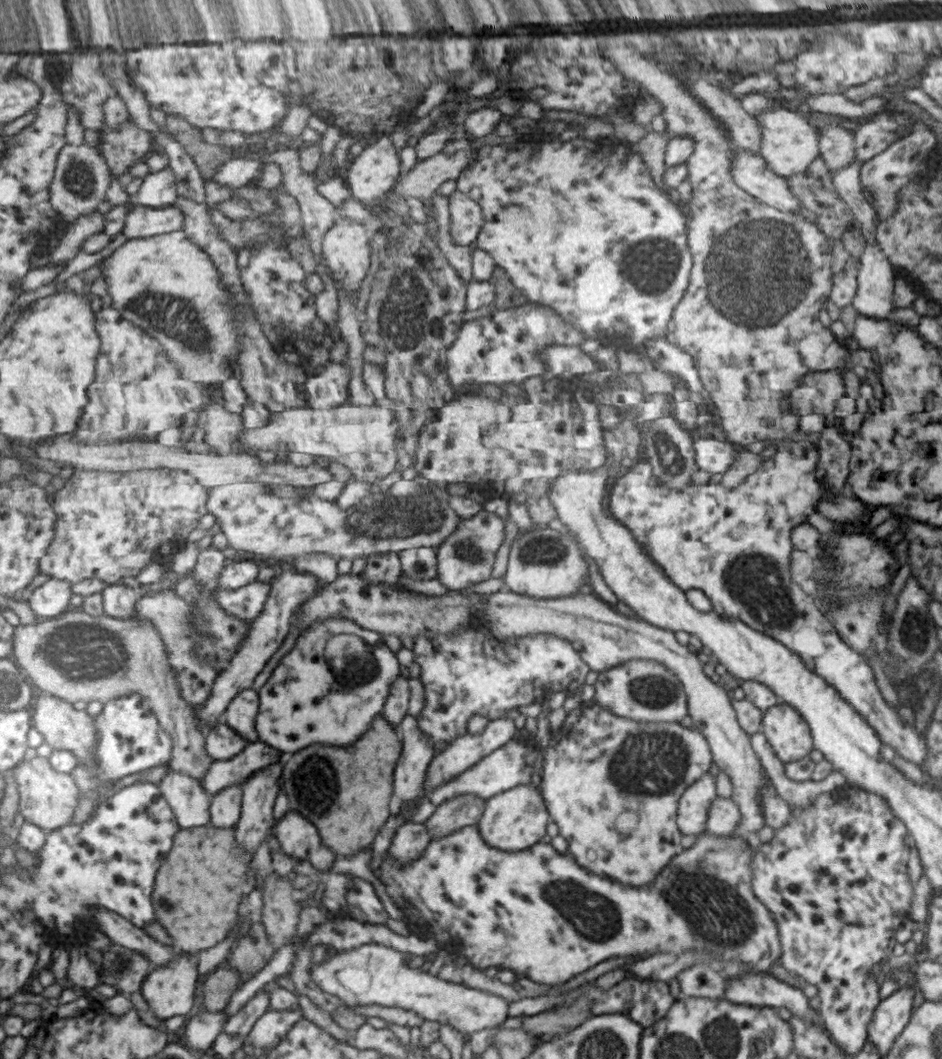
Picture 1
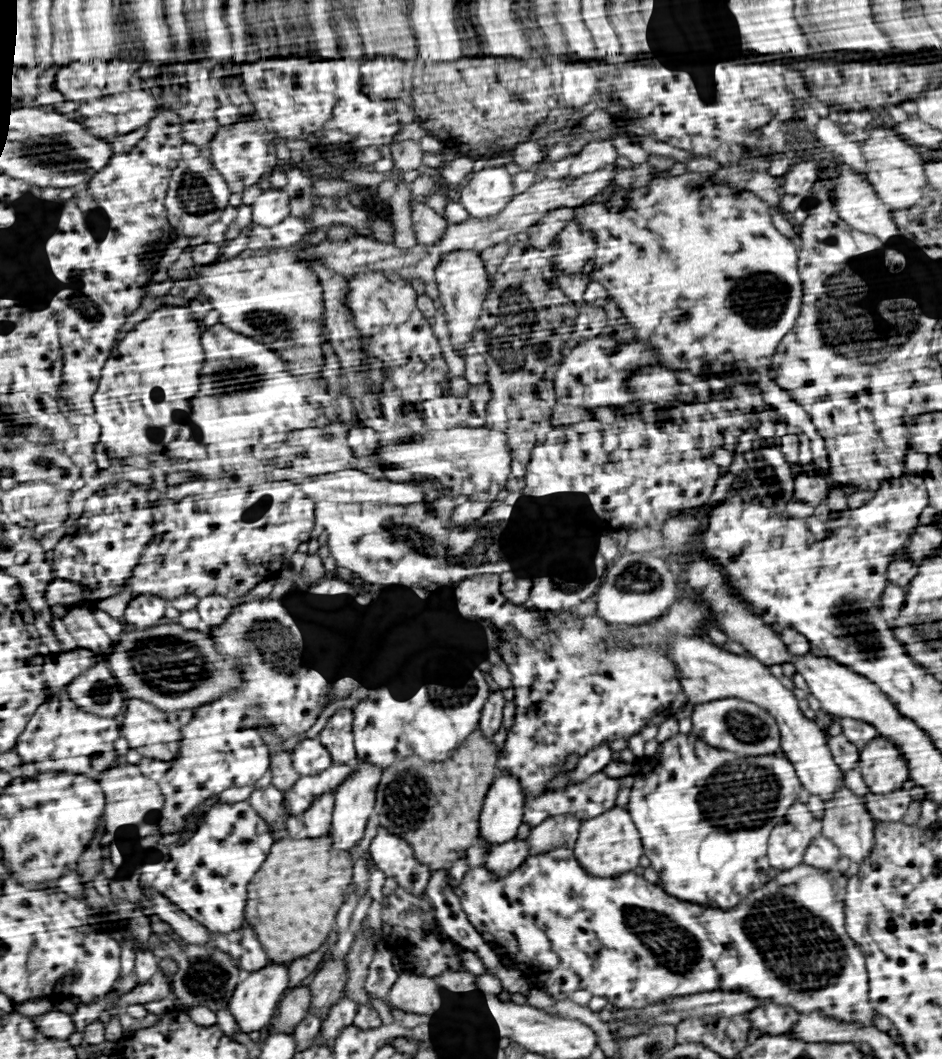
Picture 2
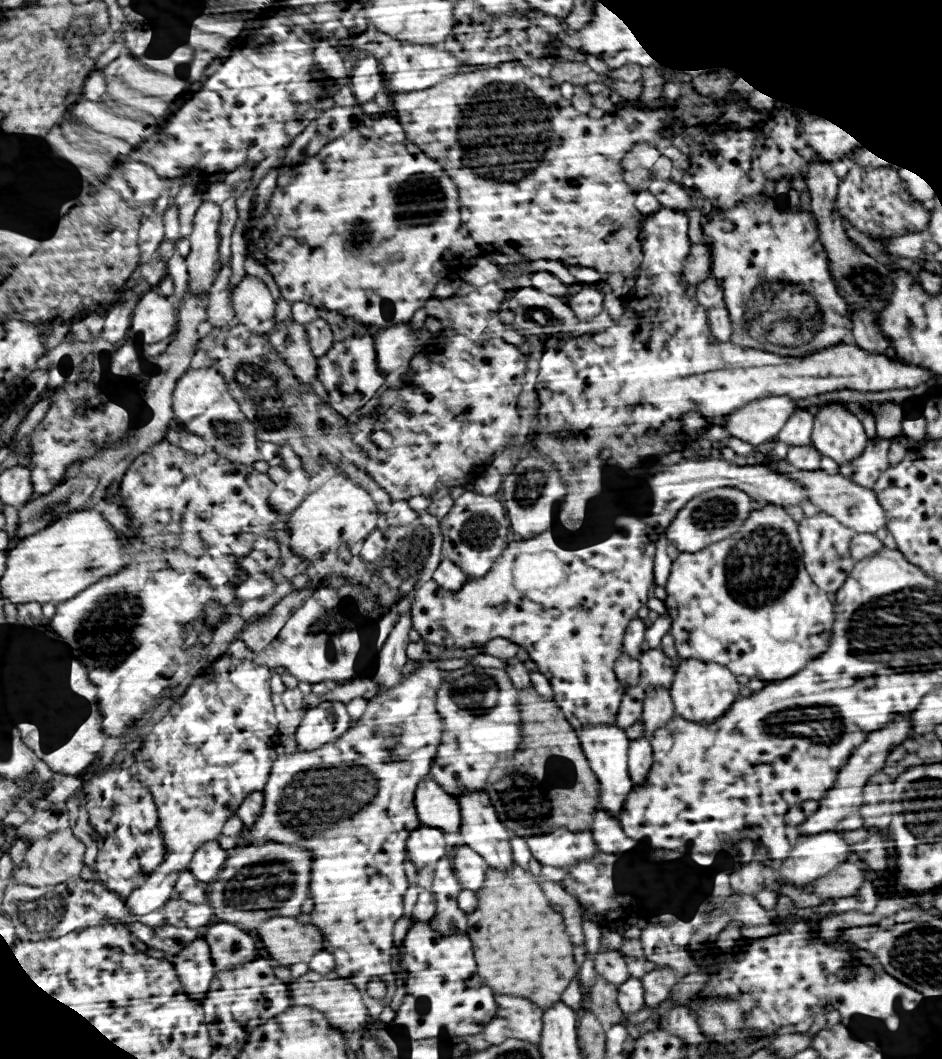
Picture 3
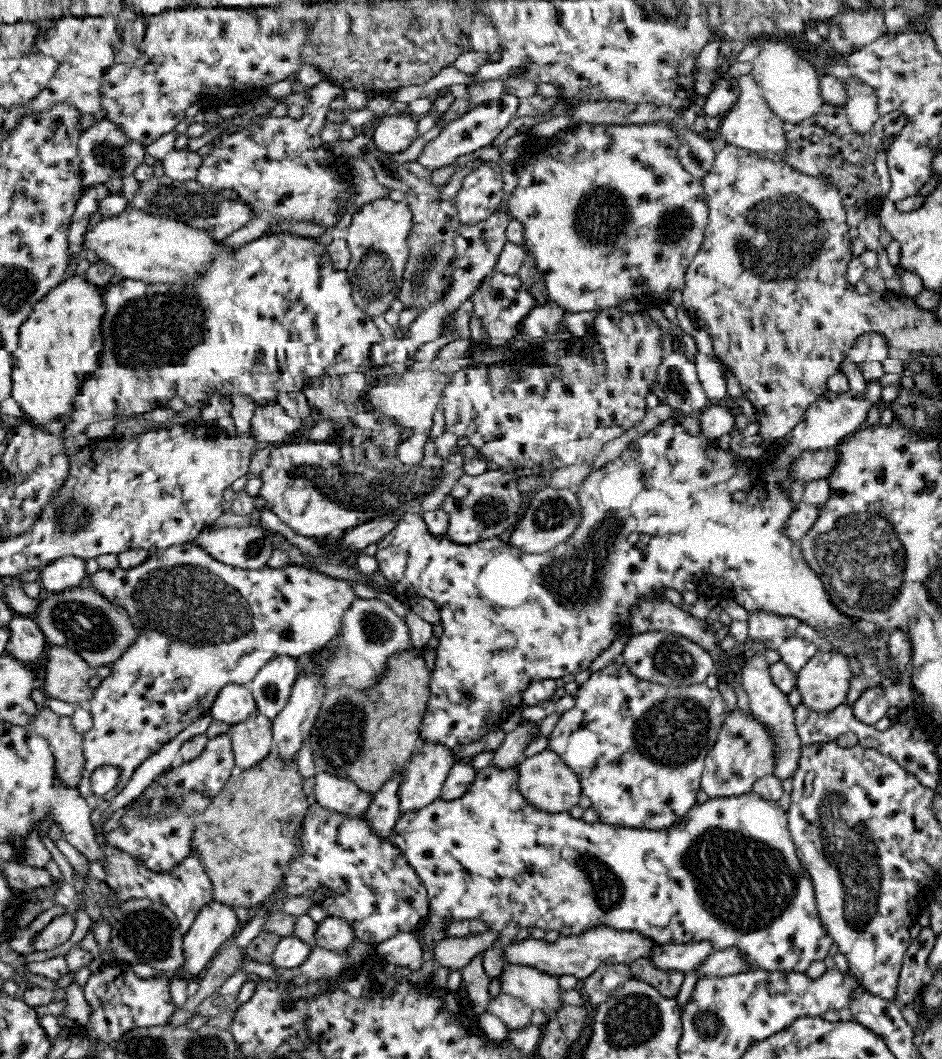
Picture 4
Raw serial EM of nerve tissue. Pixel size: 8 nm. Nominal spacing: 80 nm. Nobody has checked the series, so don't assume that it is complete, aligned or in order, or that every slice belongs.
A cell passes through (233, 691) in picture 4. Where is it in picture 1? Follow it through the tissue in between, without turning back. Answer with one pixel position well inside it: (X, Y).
(224, 743)

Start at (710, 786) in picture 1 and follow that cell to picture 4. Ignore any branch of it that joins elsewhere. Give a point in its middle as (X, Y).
(743, 752)

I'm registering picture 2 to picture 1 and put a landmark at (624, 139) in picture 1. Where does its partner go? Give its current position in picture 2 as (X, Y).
(741, 172)

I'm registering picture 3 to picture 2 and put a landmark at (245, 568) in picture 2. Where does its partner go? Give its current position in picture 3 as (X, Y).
(251, 756)

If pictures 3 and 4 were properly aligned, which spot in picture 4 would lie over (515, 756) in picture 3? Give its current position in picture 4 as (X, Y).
(365, 702)

